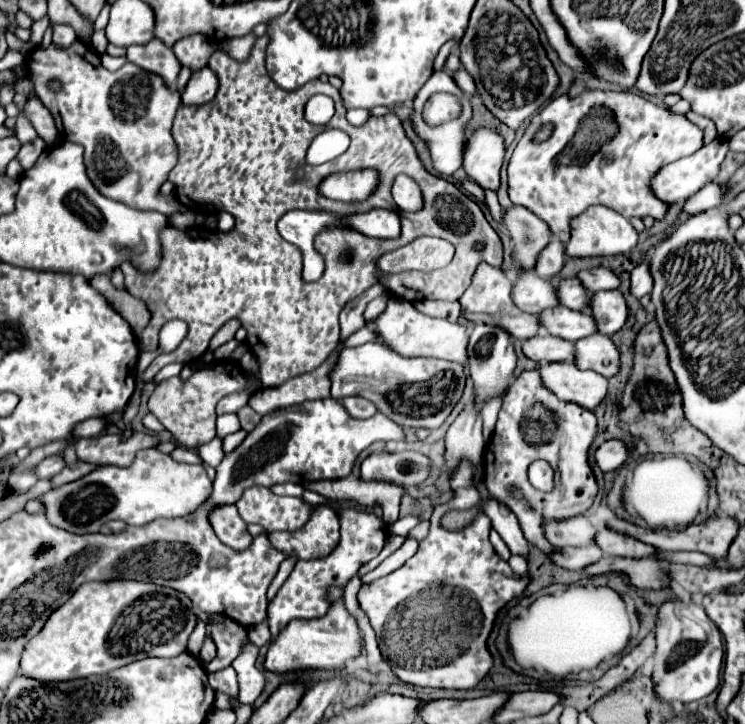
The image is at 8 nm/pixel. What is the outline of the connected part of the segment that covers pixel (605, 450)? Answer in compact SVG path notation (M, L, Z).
M612 439L602 443L596 451L594 451L594 461L596 465L606 473L606 471L614 471L618 469L630 455L630 449L624 441L620 439Z

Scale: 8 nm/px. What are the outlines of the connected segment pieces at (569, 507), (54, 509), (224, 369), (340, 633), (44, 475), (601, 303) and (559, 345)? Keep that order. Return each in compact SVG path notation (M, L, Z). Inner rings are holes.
M524 371L502 399L494 437L484 453L486 485L492 489L492 497L504 501L504 505L508 505L518 517L524 539L546 555L552 555L558 549L548 543L544 525L548 521L564 521L582 515L598 493L596 479L588 465L588 447L592 445L594 437L594 413L576 403L566 403L552 397L552 393L540 385L540 375L536 371ZM538 459L548 461L558 475L560 483L550 493L534 489L528 481L528 465ZM514 489L518 489L522 497L516 497Z
M146 449L136 453L130 467L96 467L86 477L48 491L42 501L52 525L70 533L96 533L106 521L118 519L128 525L146 525L158 517L184 517L194 513L212 493L212 481L202 465L174 461L168 453Z
M218 363L196 371L188 381L174 377L172 381L162 381L150 395L148 409L158 417L158 421L178 439L182 447L198 447L216 437L216 403L234 391L246 387L246 375L236 363Z
M344 597L336 599L330 607L330 613L320 619L294 619L290 621L282 633L274 639L274 645L268 647L264 667L274 673L286 673L290 669L306 669L320 667L330 671L342 671L348 659L360 657L362 639L356 625L356 619L344 607Z
M50 455L36 467L36 473L40 479L48 479L48 477L54 477L56 473L60 473L64 467L66 467L66 463L64 463L62 455Z
M616 289L612 291L596 291L588 301L590 315L596 323L598 333L612 335L624 327L628 319L628 309L624 305L624 297Z
M538 333L536 337L530 337L522 343L522 353L528 359L534 359L540 368L552 362L572 361L572 347L574 343L570 341Z

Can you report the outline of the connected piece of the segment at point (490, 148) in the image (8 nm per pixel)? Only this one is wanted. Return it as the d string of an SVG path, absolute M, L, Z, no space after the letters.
M482 127L472 133L468 149L464 149L464 171L482 189L498 191L500 167L504 161L504 141L498 133Z

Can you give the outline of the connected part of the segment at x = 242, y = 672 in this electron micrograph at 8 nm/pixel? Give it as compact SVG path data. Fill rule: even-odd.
M248 643L248 645L244 645L240 657L236 657L236 661L232 663L232 667L238 673L238 681L240 681L238 699L240 699L240 703L248 703L248 705L252 705L264 689L264 675L262 675L262 671L258 671L254 667L256 655L258 655L258 647Z

